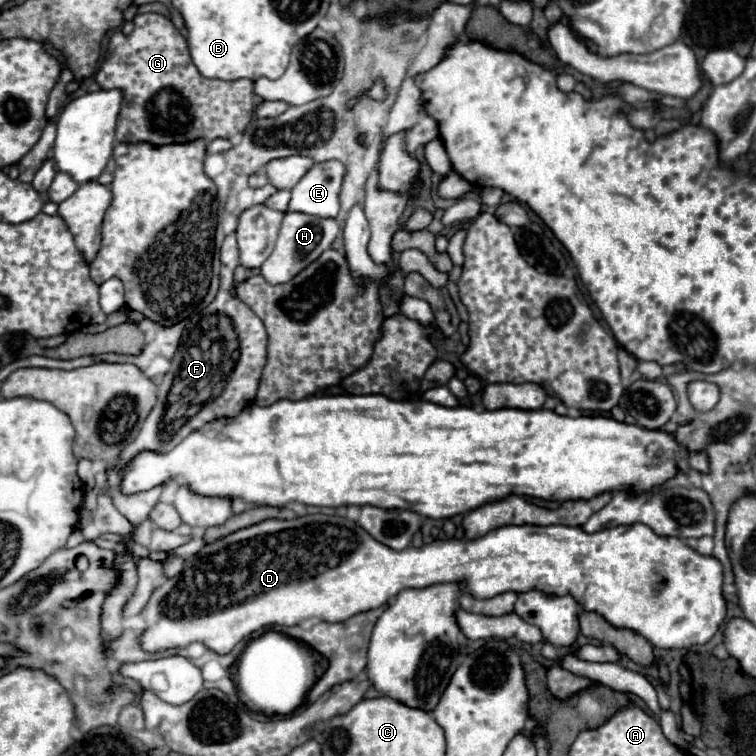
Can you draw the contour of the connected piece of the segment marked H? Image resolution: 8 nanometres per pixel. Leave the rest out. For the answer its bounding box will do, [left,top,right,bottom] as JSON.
[260,212,340,284]

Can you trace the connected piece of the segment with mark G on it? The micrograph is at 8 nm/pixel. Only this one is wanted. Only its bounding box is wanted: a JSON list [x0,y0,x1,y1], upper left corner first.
[96,14,254,146]

